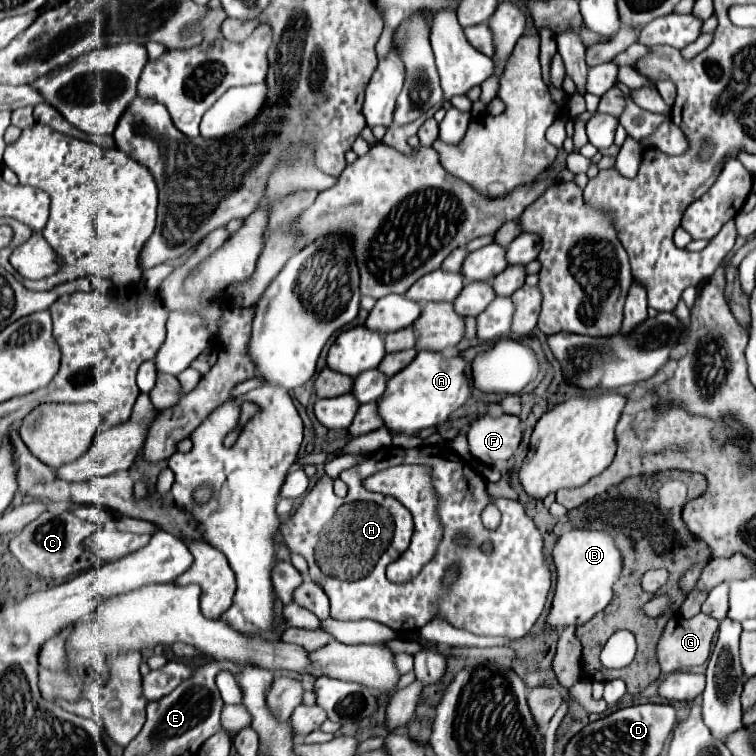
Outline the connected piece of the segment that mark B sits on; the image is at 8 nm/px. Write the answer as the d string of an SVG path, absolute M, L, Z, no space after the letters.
M573 528L557 540L553 548L553 562L557 566L557 590L547 622L561 632L565 626L585 624L611 602L613 586L623 570L623 554L611 534Z

